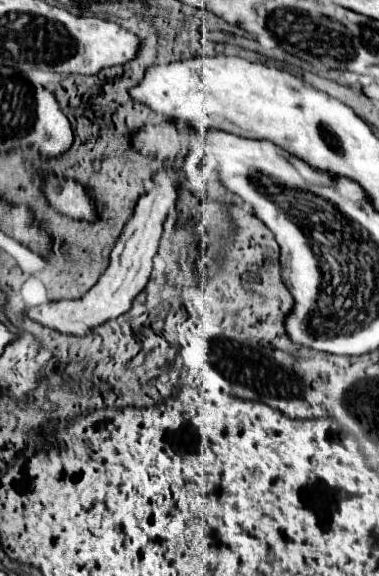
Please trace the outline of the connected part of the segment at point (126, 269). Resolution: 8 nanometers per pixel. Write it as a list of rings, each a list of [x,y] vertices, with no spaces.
[[[168,170],[158,172],[154,188],[148,190],[138,200],[134,216],[128,220],[128,224],[124,228],[124,234],[116,242],[116,246],[114,246],[114,250],[110,254],[108,270],[102,274],[98,284],[94,288],[90,288],[90,292],[86,292],[80,300],[46,302],[42,306],[30,308],[28,316],[38,320],[38,322],[42,322],[48,328],[82,336],[82,334],[86,334],[86,330],[90,330],[90,328],[94,328],[94,326],[98,326],[98,324],[102,324],[102,322],[106,322],[110,318],[116,318],[116,316],[128,312],[132,300],[146,286],[146,282],[150,278],[152,258],[158,252],[158,240],[162,236],[162,222],[164,222],[168,210],[176,202],[176,180],[178,180],[176,172],[168,172]]]

